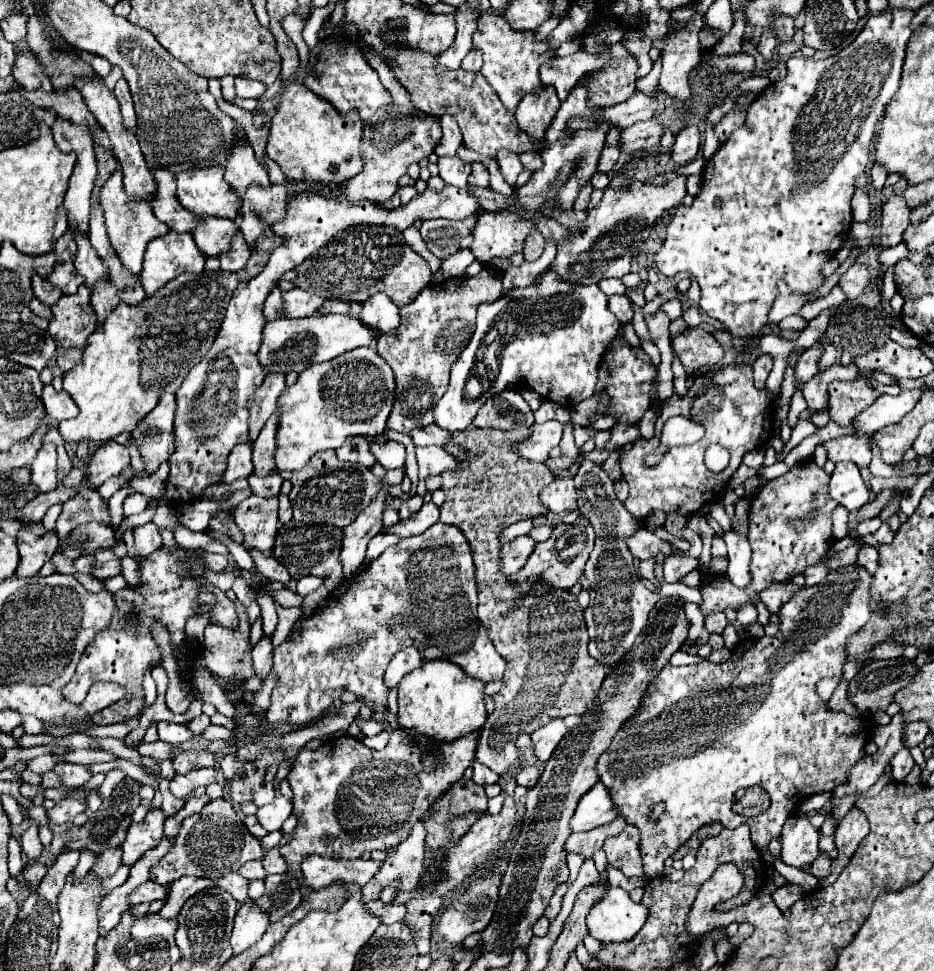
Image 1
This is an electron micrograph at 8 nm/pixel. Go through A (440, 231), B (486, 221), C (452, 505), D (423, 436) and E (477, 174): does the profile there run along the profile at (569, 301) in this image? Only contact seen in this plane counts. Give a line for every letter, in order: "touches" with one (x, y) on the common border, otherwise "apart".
A: apart
B: apart
C: touches (461, 430)
D: touches (441, 427)
E: apart

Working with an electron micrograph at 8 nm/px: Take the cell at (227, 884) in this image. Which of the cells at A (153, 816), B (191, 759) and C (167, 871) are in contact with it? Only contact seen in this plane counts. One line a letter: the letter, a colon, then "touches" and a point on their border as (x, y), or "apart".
A: apart
B: apart
C: touches (226, 875)

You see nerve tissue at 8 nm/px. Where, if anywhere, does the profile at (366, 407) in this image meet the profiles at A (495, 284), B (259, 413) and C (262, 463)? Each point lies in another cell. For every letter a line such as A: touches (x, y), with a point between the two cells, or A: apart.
A: touches (394, 381)
B: touches (277, 398)
C: touches (275, 441)

